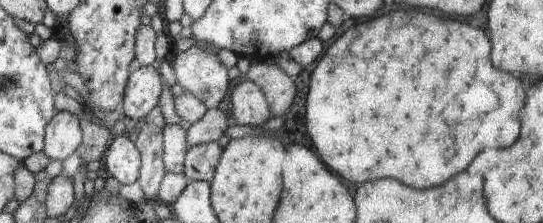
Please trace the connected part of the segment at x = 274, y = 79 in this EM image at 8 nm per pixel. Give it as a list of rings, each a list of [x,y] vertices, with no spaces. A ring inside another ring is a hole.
[[[268,59],[254,60],[245,75],[244,79],[251,80],[264,90],[273,117],[288,112],[296,97],[295,78],[290,77],[280,66],[268,64]]]

